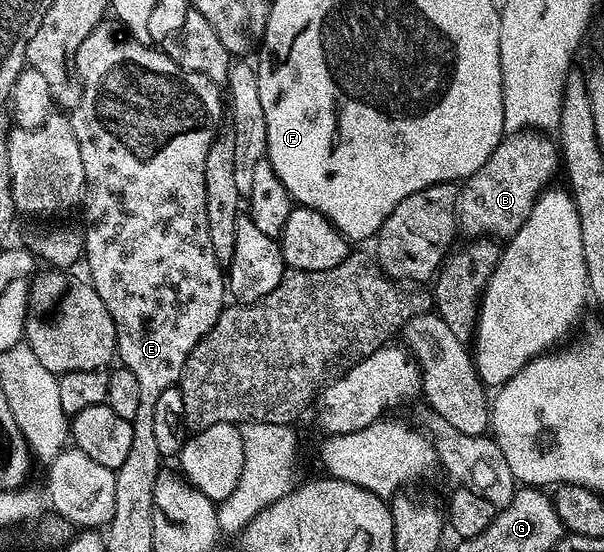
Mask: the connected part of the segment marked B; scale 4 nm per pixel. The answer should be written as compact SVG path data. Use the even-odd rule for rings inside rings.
M524 131L504 136L486 163L462 182L455 219L460 234L468 238L488 236L509 239L525 223L539 194L552 184L561 169L558 144L546 132Z

